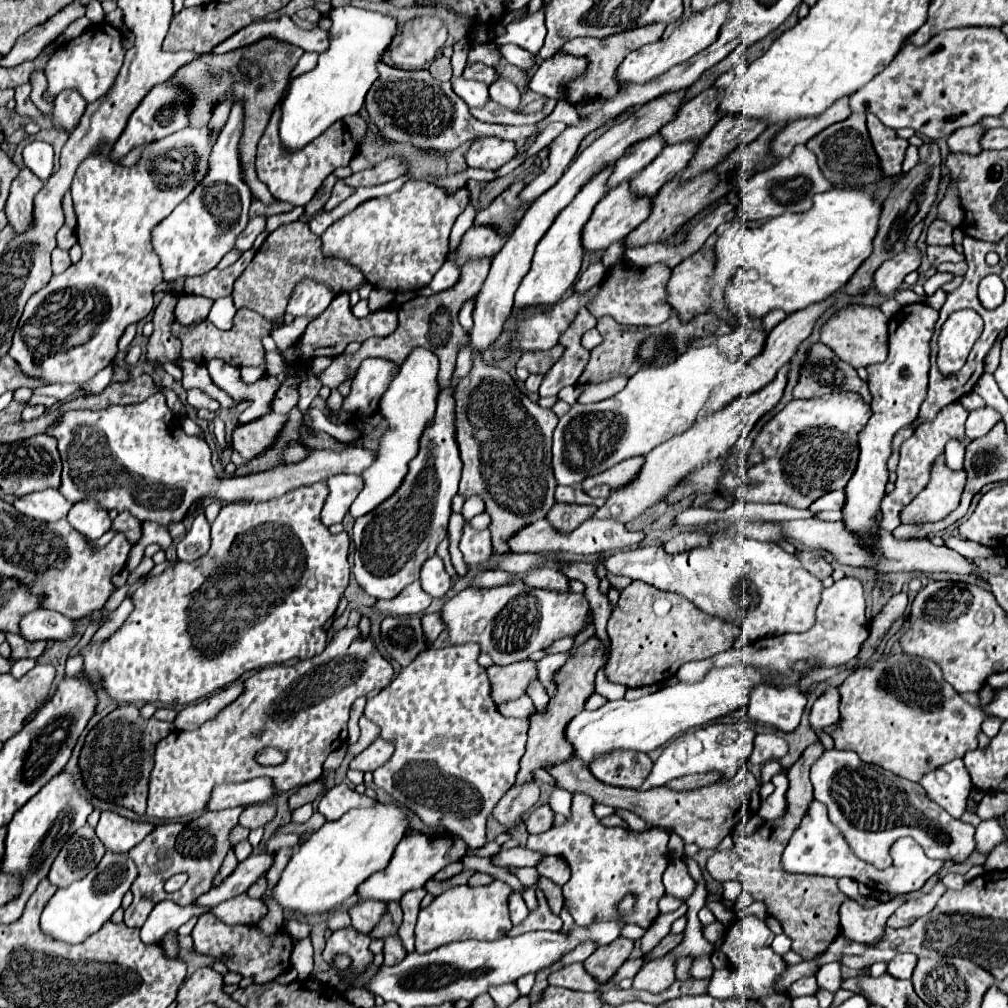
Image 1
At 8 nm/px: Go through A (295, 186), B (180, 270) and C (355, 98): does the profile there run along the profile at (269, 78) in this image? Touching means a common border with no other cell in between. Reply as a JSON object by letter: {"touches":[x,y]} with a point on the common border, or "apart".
{"A":{"touches":[255,158]},"B":{"touches":[237,148]},"C":{"touches":[285,91]}}

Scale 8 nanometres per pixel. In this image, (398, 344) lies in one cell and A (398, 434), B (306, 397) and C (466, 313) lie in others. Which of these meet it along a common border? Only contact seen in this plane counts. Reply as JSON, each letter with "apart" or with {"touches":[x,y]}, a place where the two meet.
{"A":{"touches":[430,351]},"B":{"touches":[319,379]},"C":{"touches":[460,310]}}

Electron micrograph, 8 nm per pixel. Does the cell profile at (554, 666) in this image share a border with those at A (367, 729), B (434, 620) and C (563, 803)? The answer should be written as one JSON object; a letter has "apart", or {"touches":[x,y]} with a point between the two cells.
{"A":"apart","B":"apart","C":"apart"}

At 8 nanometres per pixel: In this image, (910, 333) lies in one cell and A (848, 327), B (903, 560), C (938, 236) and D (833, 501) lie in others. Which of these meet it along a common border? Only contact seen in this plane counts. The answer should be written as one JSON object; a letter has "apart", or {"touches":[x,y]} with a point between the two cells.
{"A":{"touches":[888,347]},"B":{"touches":[878,546]},"C":"apart","D":{"touches":[844,500]}}

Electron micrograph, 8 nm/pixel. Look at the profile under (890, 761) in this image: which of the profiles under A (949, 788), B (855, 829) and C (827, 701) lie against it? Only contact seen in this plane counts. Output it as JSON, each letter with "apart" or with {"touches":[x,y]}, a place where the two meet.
{"A":{"touches":[940,765]},"B":{"touches":[877,765]},"C":{"touches":[839,703]}}

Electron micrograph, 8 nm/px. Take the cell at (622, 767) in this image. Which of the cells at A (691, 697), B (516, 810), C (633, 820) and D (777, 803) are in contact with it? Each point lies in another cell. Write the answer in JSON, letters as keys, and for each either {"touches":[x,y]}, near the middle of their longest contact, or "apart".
{"A":{"touches":[618,749]},"B":"apart","C":"apart","D":"apart"}

